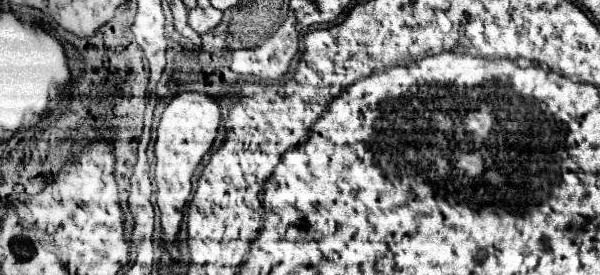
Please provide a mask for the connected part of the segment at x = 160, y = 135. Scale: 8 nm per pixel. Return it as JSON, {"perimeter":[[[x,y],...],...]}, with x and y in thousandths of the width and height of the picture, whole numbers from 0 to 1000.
{"perimeter":[[[302,335],[285,356],[275,393],[265,465],[262,465],[262,524],[258,524],[258,669],[265,691],[265,764],[268,764],[268,822],[272,822],[272,880],[288,938],[298,931],[295,902],[295,844],[305,800],[305,756],[318,713],[318,640],[335,589],[335,575],[355,531],[362,495],[362,465],[368,444],[365,378],[332,335]]]}

